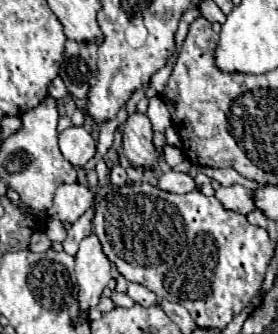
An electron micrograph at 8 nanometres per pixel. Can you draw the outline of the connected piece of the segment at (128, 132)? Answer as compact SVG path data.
M134 113L128 117L124 127L122 149L124 149L124 157L138 171L158 167L160 153L152 143L152 135L154 133L152 133L150 119L144 113Z

